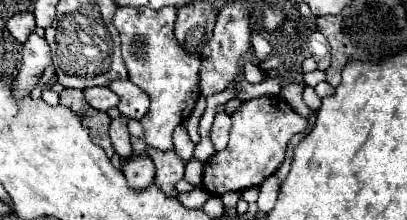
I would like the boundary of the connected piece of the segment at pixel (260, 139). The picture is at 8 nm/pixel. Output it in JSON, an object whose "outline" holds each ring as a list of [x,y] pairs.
{"outline":[[[258,97],[244,101],[238,111],[232,113],[228,147],[220,153],[214,153],[204,163],[202,189],[212,195],[224,195],[226,191],[244,191],[248,187],[262,185],[262,181],[274,175],[282,165],[292,135],[302,133],[306,127],[308,121],[300,117],[282,97]]]}

